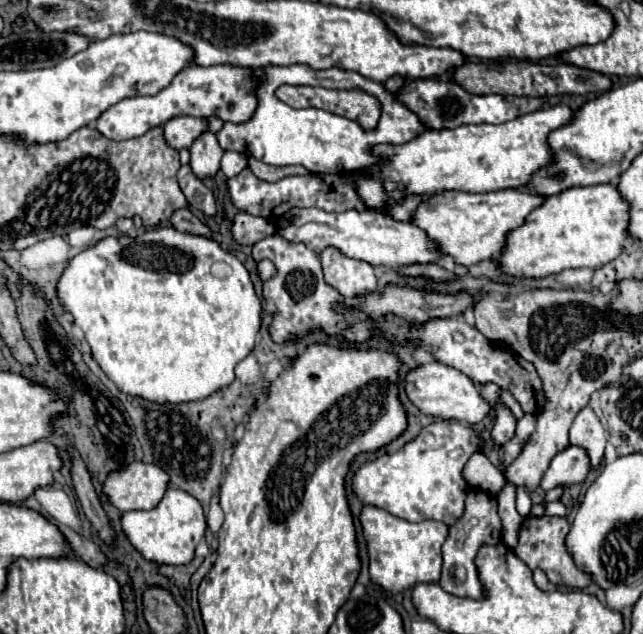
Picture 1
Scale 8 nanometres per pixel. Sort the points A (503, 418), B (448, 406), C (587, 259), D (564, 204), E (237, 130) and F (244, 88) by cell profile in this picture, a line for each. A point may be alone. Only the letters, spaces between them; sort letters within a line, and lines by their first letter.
A
B
C D
E
F

